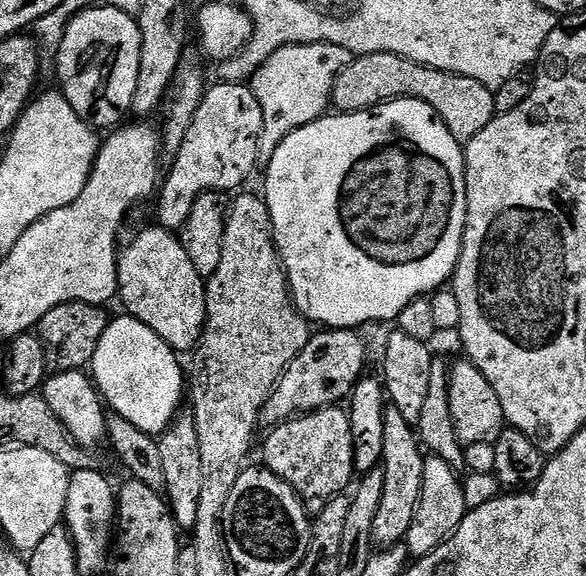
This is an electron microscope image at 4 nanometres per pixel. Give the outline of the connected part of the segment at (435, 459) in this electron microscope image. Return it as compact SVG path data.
M429 454L422 469L422 493L418 497L418 509L414 509L414 521L410 521L410 533L406 540L409 556L417 560L434 553L434 549L438 549L458 530L468 513L461 476L442 457Z

